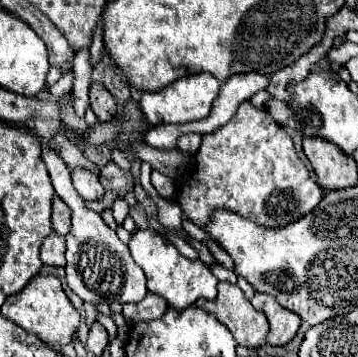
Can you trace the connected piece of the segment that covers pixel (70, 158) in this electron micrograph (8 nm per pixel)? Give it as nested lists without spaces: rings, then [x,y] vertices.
[[[53,137],[53,139],[49,139],[49,141],[45,141],[45,143],[59,143],[61,147],[59,149],[63,149],[63,161],[67,163],[67,167],[69,169],[75,169],[75,167],[81,167],[81,169],[89,169],[89,171],[93,171],[93,173],[99,173],[99,167],[97,165],[93,165],[85,155],[83,155],[83,151],[79,151],[75,145],[71,145],[71,141],[67,141],[65,137]]]

